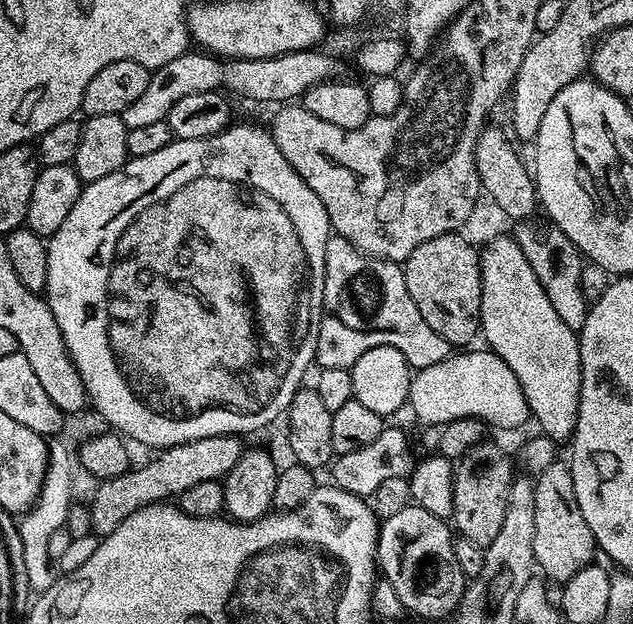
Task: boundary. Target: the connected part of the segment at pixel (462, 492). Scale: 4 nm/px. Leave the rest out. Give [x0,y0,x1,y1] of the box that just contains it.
[452,440,516,548]

